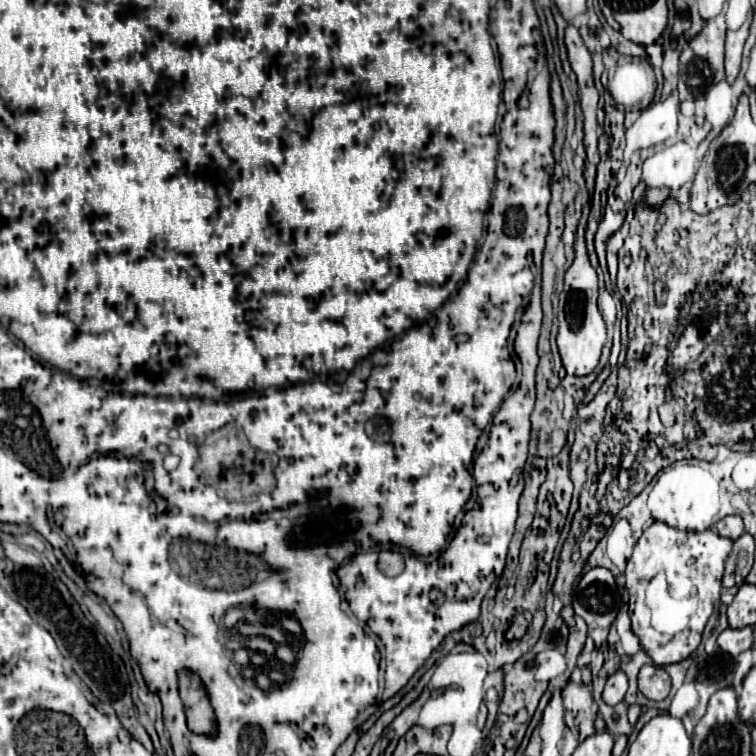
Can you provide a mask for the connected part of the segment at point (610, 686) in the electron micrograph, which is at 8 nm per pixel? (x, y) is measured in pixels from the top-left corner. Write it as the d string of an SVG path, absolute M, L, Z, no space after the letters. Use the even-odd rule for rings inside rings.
M615 671L609 679L607 679L607 685L605 685L605 691L603 691L603 701L607 705L615 705L619 701L623 701L625 693L627 693L627 675L625 671Z

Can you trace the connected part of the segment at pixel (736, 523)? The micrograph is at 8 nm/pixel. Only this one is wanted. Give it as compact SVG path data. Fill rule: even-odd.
M727 515L725 519L721 519L717 523L717 533L723 535L723 537L729 537L729 539L737 539L741 533L745 531L743 527L743 519L739 515Z

